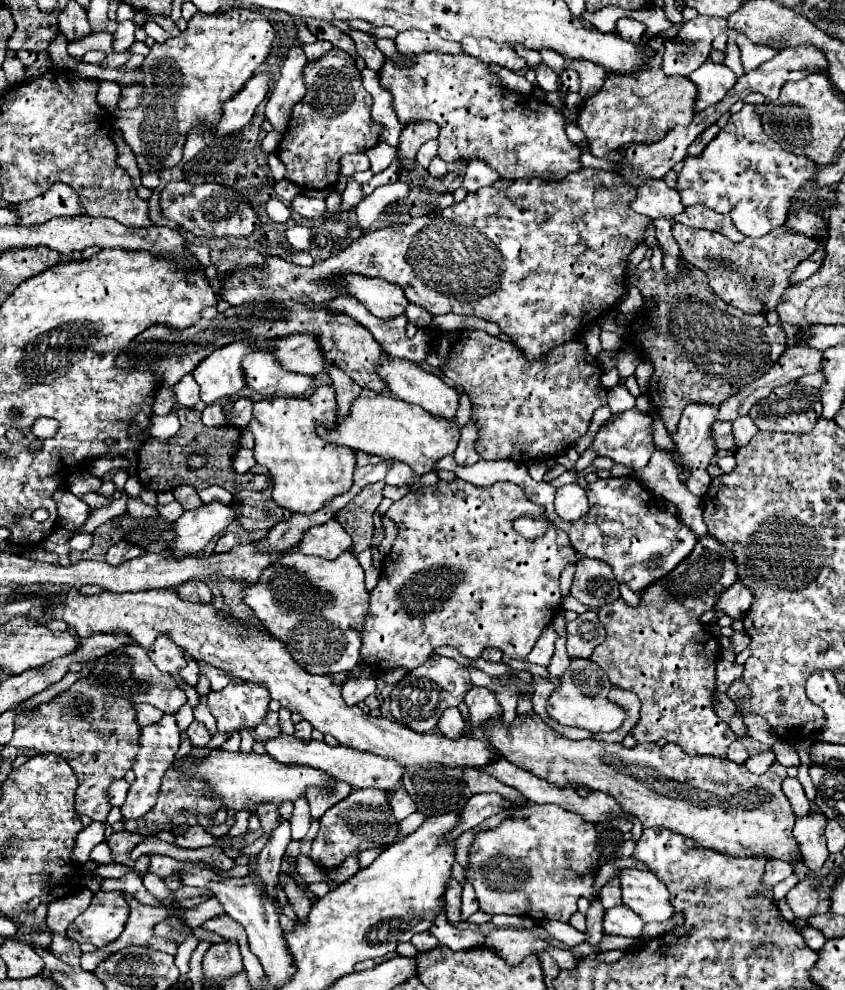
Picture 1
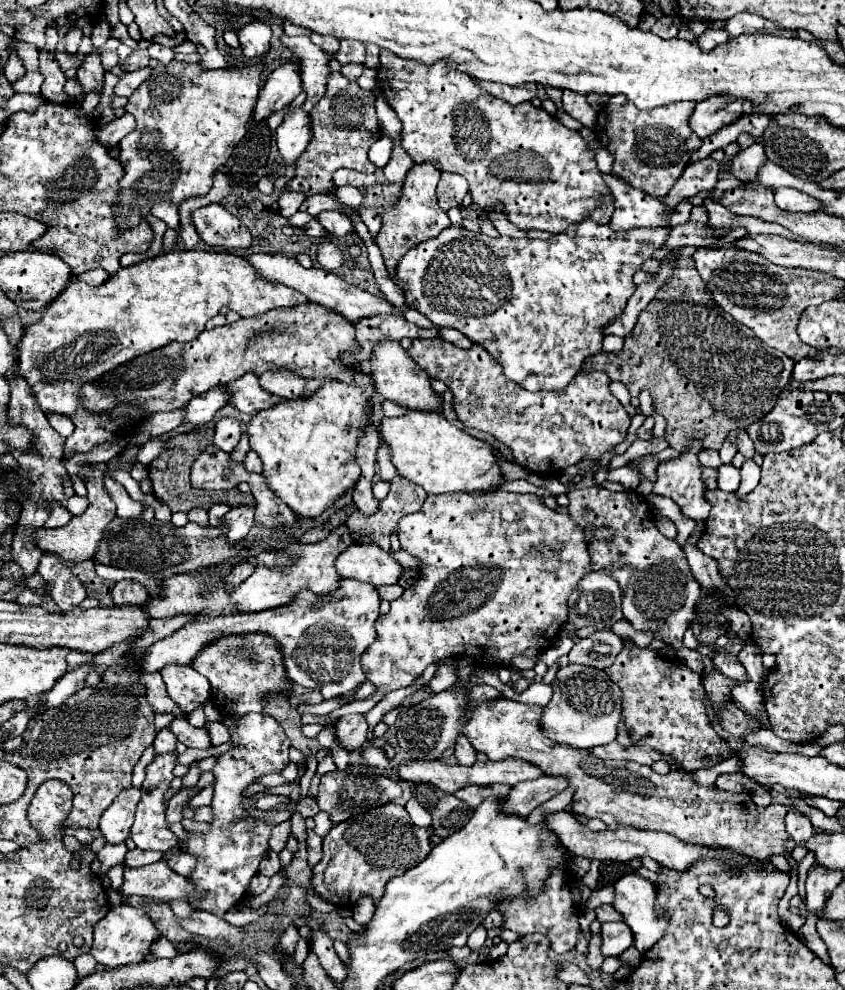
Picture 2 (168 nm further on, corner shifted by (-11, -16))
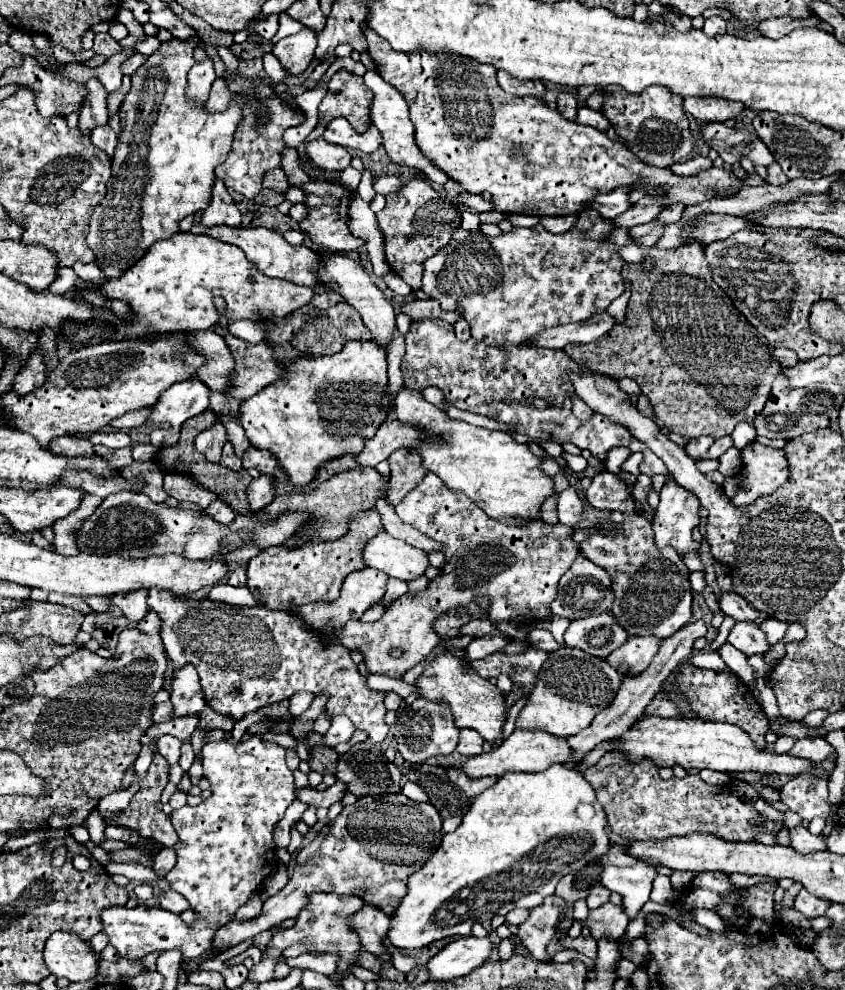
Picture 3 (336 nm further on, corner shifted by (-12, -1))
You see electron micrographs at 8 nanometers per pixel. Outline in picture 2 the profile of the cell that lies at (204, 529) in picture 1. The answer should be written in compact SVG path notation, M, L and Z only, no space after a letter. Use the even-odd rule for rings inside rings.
M249 506L231 508L223 518L223 524L219 526L221 530L227 530L223 536L231 542L245 540L249 530L253 528L253 514L255 514L255 508L249 508Z

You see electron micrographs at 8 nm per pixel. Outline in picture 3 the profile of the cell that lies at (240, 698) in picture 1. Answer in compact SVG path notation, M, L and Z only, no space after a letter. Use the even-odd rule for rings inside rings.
M260 735L236 745L226 741L206 743L202 765L204 777L212 785L212 797L198 807L182 807L172 813L172 825L178 831L178 843L174 845L178 859L166 875L170 887L190 901L196 923L186 925L180 915L160 907L104 909L104 933L108 933L110 945L118 947L120 957L140 959L160 949L178 949L184 961L202 961L212 949L214 933L234 919L236 911L274 871L272 831L294 801L294 779L286 765L286 749L264 741Z

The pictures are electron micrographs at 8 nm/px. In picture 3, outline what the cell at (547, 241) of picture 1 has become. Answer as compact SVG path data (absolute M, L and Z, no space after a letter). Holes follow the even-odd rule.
M584 209L574 229L562 235L550 233L540 223L530 229L514 227L500 237L470 233L460 227L452 235L452 241L424 263L422 291L428 297L440 301L442 309L460 309L464 313L462 317L470 323L472 337L476 341L484 341L486 345L496 347L526 345L530 337L542 329L584 321L596 313L606 311L606 307L624 293L620 275L624 263L616 255L616 245L606 241L612 229L614 225L592 209Z

